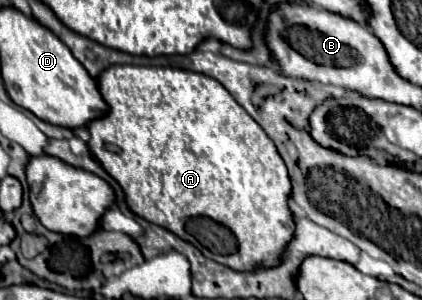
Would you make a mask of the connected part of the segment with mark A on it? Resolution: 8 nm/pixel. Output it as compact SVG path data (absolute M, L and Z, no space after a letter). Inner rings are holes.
M123 64L103 70L97 84L109 112L87 124L91 136L87 146L103 170L123 188L127 208L133 214L163 226L193 244L203 256L233 270L253 268L261 260L277 260L277 252L293 236L293 216L287 206L291 188L287 168L263 128L217 80L181 68ZM105 142L117 146L119 152L103 150ZM193 218L199 218L199 222L189 224Z

